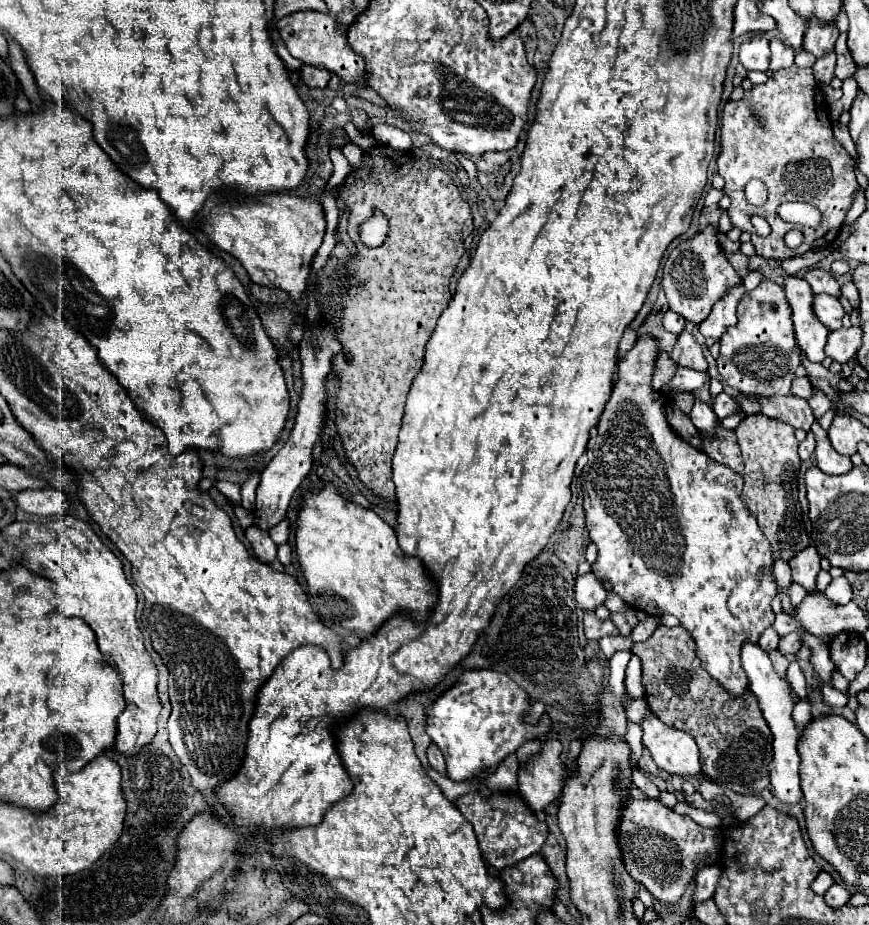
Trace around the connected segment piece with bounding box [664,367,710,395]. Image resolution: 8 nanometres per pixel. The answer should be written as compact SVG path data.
M678 367L674 379L670 381L668 387L664 387L664 391L668 391L670 395L680 393L680 391L698 391L708 381L710 381L708 373L700 373L700 371L694 371L694 369Z

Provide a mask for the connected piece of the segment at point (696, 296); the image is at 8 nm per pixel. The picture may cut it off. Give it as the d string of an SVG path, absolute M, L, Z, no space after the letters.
M708 225L694 237L682 239L672 249L664 265L662 287L670 303L670 309L696 325L700 325L710 315L714 303L720 301L734 285L742 285L742 277L734 271L734 267L726 259L726 253L718 241L718 233L720 233L718 227Z

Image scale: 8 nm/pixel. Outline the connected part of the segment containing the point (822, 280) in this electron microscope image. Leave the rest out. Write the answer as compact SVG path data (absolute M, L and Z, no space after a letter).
M810 269L806 273L806 281L810 283L812 291L818 295L818 293L828 293L832 297L840 297L840 285L838 281L826 273L824 269Z

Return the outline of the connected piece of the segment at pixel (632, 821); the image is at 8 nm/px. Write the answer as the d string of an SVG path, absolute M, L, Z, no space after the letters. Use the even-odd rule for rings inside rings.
M628 797L626 805L622 809L616 837L618 837L622 861L626 865L626 871L630 873L630 877L634 877L634 881L638 885L644 885L654 899L658 899L660 903L670 903L672 907L678 905L678 901L682 899L682 895L686 893L688 885L694 881L694 877L700 869L704 869L708 865L716 865L720 861L722 841L724 841L722 829L702 827L696 821L692 821L690 817L674 813L670 807L662 805L658 799L652 799L652 797L640 797L640 799Z

